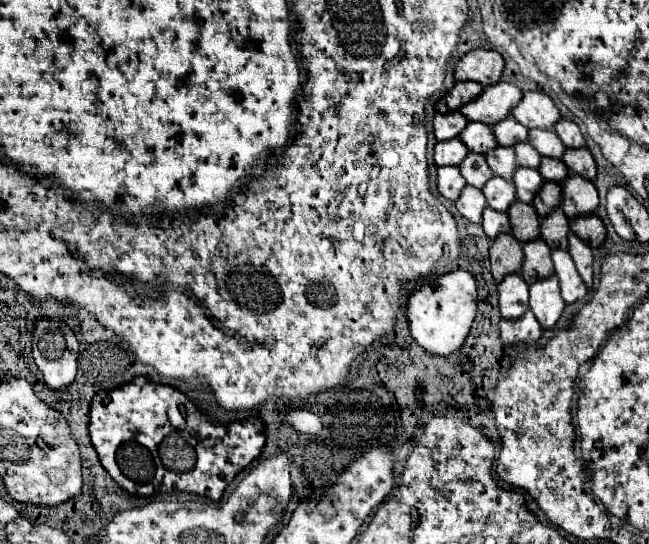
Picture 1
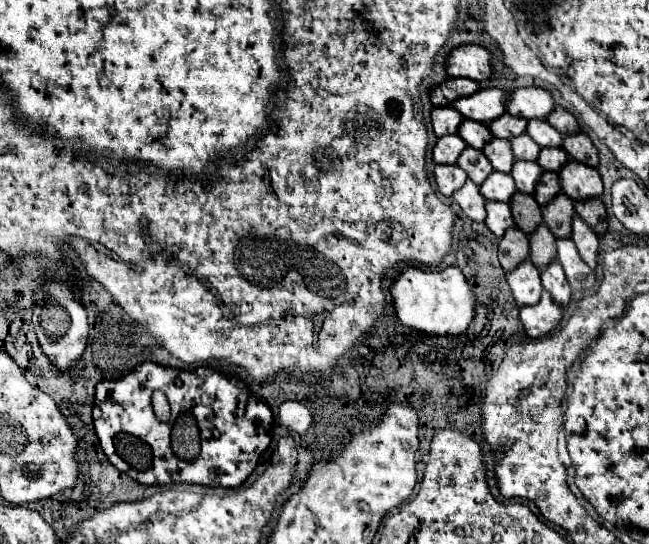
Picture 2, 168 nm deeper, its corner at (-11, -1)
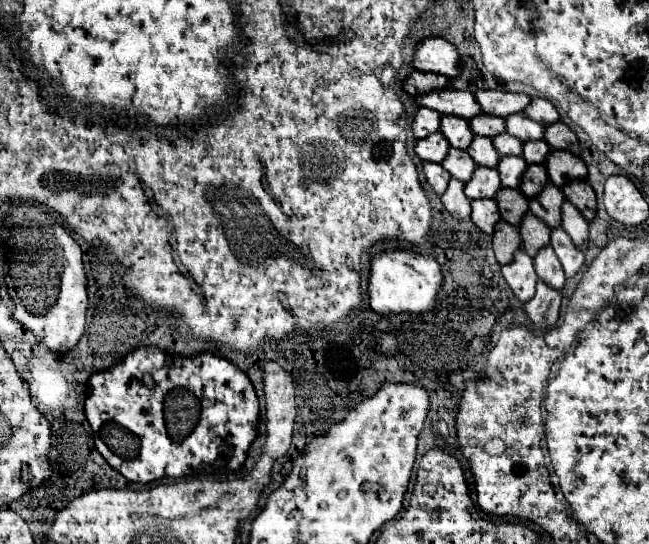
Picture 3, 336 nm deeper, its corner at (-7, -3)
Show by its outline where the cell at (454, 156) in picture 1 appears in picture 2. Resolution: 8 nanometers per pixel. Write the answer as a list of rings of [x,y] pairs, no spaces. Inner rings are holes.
[[[449,134],[437,140],[433,148],[433,160],[435,164],[455,164],[459,154],[465,150],[465,142],[457,134]]]

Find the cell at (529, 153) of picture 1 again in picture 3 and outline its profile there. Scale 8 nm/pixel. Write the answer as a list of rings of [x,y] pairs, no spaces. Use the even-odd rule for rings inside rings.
[[[501,132],[499,136],[495,136],[493,146],[501,156],[509,156],[509,154],[521,156],[521,152],[523,152],[523,142],[519,142],[515,136],[511,136],[507,132]]]

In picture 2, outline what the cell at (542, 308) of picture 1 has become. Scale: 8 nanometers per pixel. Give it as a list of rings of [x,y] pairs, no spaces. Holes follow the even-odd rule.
[[[555,260],[551,262],[543,272],[541,272],[541,280],[543,280],[543,288],[551,294],[553,302],[557,302],[559,306],[567,306],[571,300],[571,286],[565,278],[565,272],[561,268],[561,264]]]

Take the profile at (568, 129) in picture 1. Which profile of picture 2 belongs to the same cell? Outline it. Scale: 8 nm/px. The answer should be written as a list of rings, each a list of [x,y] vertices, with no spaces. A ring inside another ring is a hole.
[[[557,106],[557,108],[555,108],[551,114],[549,114],[547,122],[549,122],[553,128],[557,128],[557,130],[559,130],[563,136],[581,132],[581,128],[579,128],[577,120],[573,118],[573,114],[569,114],[569,112],[567,112],[565,108],[561,108],[561,106]]]

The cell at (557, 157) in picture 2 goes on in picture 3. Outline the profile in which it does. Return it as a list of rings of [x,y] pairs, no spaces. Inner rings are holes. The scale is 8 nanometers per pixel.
[[[531,140],[523,144],[523,158],[527,164],[543,164],[549,154],[549,144],[545,140]]]

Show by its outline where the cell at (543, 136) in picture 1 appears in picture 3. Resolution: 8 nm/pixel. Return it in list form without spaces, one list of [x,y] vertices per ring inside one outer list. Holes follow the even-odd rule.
[[[511,114],[505,118],[505,132],[519,138],[521,142],[527,140],[541,140],[543,138],[543,126],[539,126],[535,120],[519,114]]]

